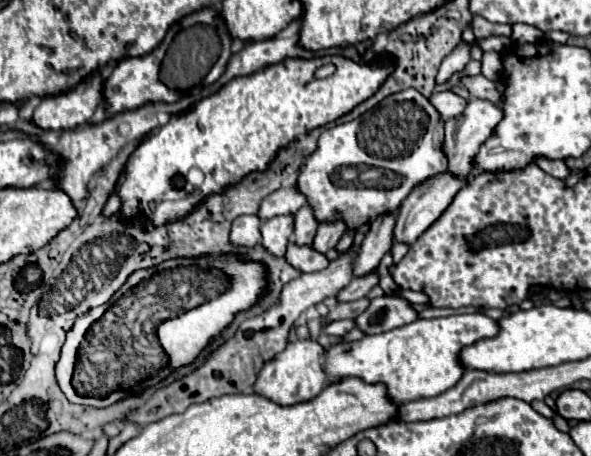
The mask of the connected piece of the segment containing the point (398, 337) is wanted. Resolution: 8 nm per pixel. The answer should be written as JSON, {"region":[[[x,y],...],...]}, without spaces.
{"region":[[[462,313],[438,319],[416,319],[404,327],[390,329],[378,335],[366,335],[360,341],[338,341],[330,345],[324,353],[324,373],[328,383],[338,383],[346,377],[358,377],[364,383],[382,383],[386,387],[386,397],[392,403],[418,401],[426,397],[436,397],[454,383],[464,373],[460,365],[460,349],[476,343],[484,337],[494,337],[498,333],[498,323],[480,313]]]}

